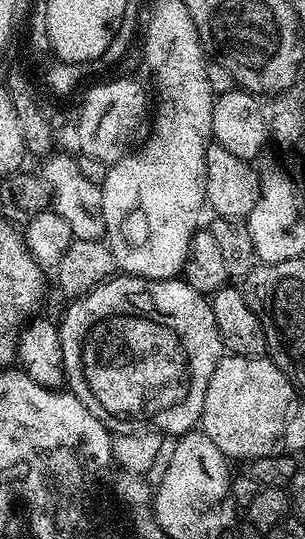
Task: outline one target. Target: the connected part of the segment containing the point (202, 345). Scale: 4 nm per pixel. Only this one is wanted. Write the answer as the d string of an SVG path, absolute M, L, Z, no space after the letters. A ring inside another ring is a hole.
M117 274L94 288L85 295L93 300L93 312L97 312L97 304L105 300L105 308L113 304L113 308L121 308L121 312L129 312L129 308L141 308L141 312L149 312L149 316L157 316L157 320L165 320L165 324L173 324L181 336L185 336L185 344L189 344L189 356L193 356L193 386L188 399L181 404L182 414L173 425L176 433L184 433L192 429L200 421L203 398L207 394L207 382L211 382L211 374L215 374L215 366L223 355L223 345L219 326L215 322L213 305L199 290L191 290L184 279L149 280L146 276L130 276Z

